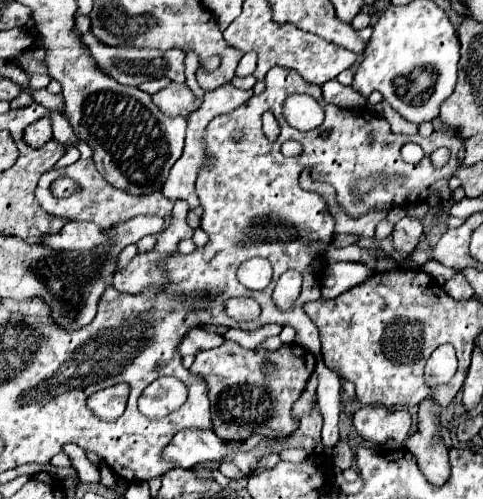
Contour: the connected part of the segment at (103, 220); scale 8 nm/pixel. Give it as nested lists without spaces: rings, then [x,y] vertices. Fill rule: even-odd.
[[[92,159],[76,161],[74,165],[70,165],[66,169],[50,169],[46,175],[40,177],[34,194],[43,209],[51,215],[66,219],[76,219],[76,221],[91,221],[96,223],[96,225],[100,225],[100,227],[104,227],[104,229],[112,227],[114,223],[124,222],[124,219],[136,217],[140,213],[158,215],[158,217],[166,217],[170,213],[170,201],[164,199],[164,195],[160,191],[154,193],[154,195],[146,195],[146,197],[132,197],[126,191],[110,187],[104,181],[104,177],[98,173],[98,169],[96,169]],[[58,177],[74,179],[80,190],[67,198],[58,199],[54,197],[51,192],[51,184]]]

